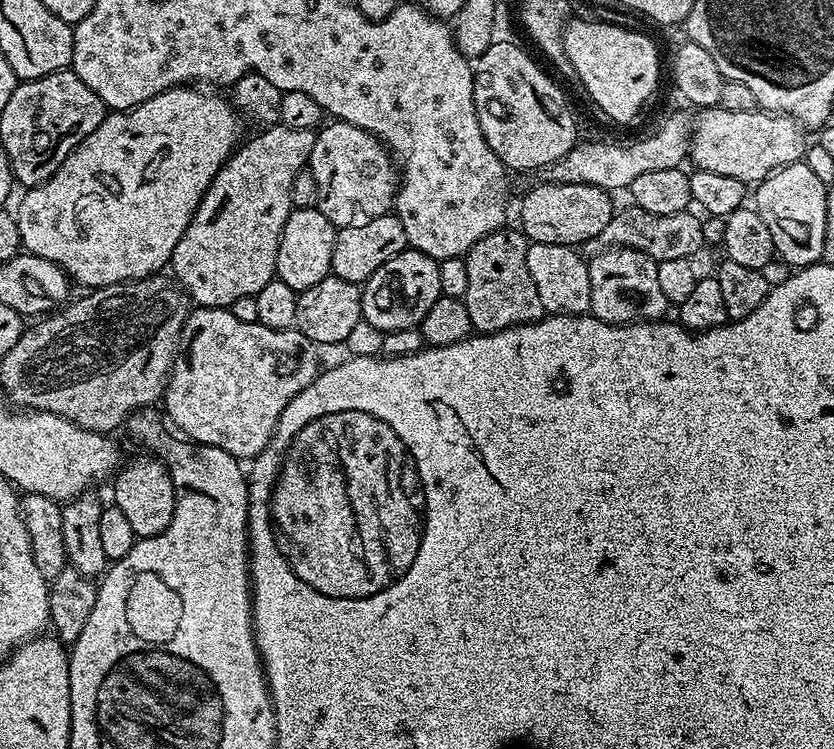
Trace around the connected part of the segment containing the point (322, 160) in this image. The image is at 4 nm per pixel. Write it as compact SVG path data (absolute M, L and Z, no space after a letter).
M328 122L316 132L314 150L310 154L307 168L314 174L318 185L318 202L316 209L337 228L349 228L357 223L356 212L361 212L361 217L386 216L393 211L396 203L396 189L398 187L398 169L388 151L375 136L358 126L350 126L339 122Z

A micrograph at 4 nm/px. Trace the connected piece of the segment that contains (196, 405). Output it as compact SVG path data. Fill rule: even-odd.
M193 307L188 313L188 321L184 324L182 344L182 358L177 359L172 372L168 375L168 384L164 388L162 397L163 411L168 411L167 419L177 424L181 428L179 431L183 433L187 439L206 446L218 446L222 450L226 450L226 454L236 457L241 462L251 461L257 456L262 449L267 446L272 431L276 428L276 423L280 421L282 410L286 408L290 401L296 397L306 386L310 386L310 382L314 382L314 378L319 376L322 371L322 363L316 357L318 352L317 345L313 344L310 338L306 338L295 327L283 328L282 330L274 330L270 326L262 326L258 322L242 322L239 318L234 318L234 314L227 308L201 308Z

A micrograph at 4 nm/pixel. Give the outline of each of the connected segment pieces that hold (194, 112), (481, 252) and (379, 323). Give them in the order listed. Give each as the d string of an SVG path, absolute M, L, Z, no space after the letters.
M200 86L167 88L154 98L133 108L127 108L125 112L109 111L104 121L98 126L98 130L94 130L94 134L90 134L71 152L66 162L62 162L60 169L49 180L23 193L25 196L20 200L20 209L15 209L14 212L23 251L54 262L67 273L69 281L76 283L77 280L78 283L85 284L83 287L88 290L124 284L128 280L141 280L147 276L163 273L171 265L174 246L178 246L178 238L186 234L186 226L190 226L190 218L198 210L213 178L218 174L220 167L232 157L232 153L236 151L242 140L242 135L240 136L241 113L225 97L224 101L216 92L219 91L205 90Z
M505 226L486 234L466 253L467 285L462 299L466 310L470 310L473 329L480 334L506 330L519 324L532 324L545 315L542 298L538 298L538 286L534 286L534 278L530 278L530 270L526 267L526 250L530 241L523 232L512 228Z
M407 247L390 258L386 266L378 266L369 280L364 281L360 294L362 319L381 333L414 328L426 318L426 310L439 297L438 262L416 248Z

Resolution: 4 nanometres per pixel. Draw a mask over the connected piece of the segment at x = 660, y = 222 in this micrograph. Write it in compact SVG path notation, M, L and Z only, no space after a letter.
M627 206L613 211L610 222L606 222L606 230L598 237L604 246L632 248L635 252L646 254L657 262L670 258L692 258L699 248L705 247L702 238L702 220L695 211L679 212L678 214L650 214L635 206Z

